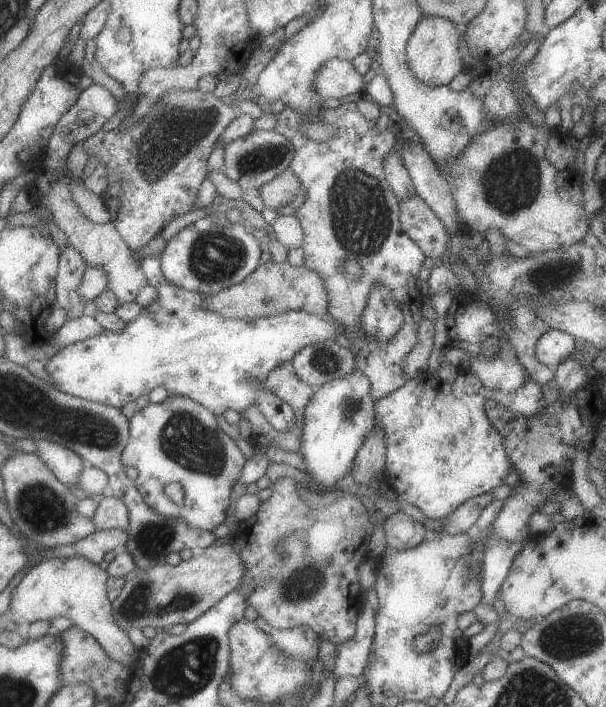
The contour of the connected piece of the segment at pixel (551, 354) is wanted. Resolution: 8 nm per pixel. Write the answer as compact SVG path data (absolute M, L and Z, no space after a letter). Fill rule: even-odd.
M551 329L538 340L536 353L541 364L550 366L553 370L570 357L574 352L576 339L566 332Z

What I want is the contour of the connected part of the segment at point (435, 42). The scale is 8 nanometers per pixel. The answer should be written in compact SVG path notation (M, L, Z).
M424 17L422 23L415 28L407 46L407 64L419 77L421 82L429 86L445 86L461 72L465 73L463 60L459 55L459 32L461 27L455 21L443 17Z

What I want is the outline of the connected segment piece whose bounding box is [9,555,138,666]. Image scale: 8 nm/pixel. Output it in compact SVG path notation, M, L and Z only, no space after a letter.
M83 555L45 558L32 567L12 590L9 604L12 614L9 617L21 627L39 620L52 622L60 616L71 618L77 627L94 636L113 660L130 666L137 659L138 650L129 634L119 628L118 620L115 620L107 586L110 577L107 569L99 568L98 564Z

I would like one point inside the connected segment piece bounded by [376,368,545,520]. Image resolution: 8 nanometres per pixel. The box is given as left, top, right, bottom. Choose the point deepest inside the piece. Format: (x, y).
(443, 450)

